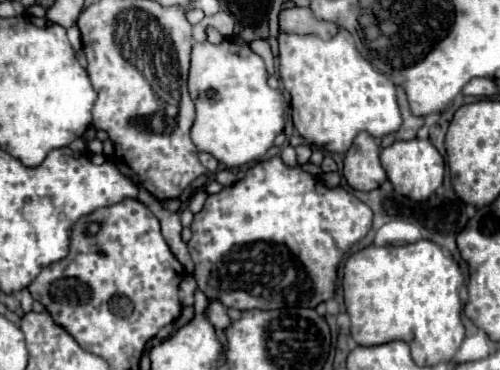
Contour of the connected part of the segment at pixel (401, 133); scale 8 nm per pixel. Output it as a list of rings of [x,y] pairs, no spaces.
[[[396,87],[396,97],[398,97],[398,105],[400,105],[404,123],[402,123],[402,127],[400,127],[396,133],[392,133],[390,137],[386,137],[384,143],[386,143],[386,141],[400,141],[400,139],[404,139],[404,141],[414,139],[416,133],[418,133],[418,129],[424,125],[424,119],[422,119],[422,117],[414,117],[414,115],[410,113],[410,107],[408,107],[408,101],[406,101],[406,93],[404,93],[402,87]]]

